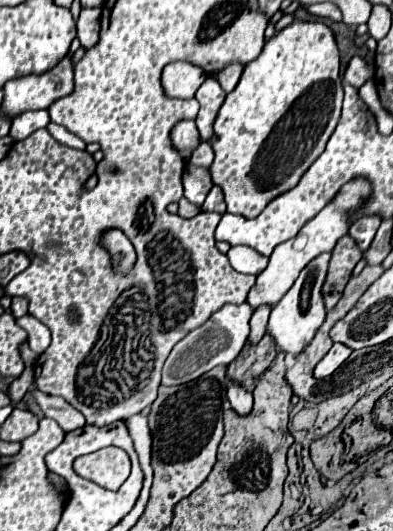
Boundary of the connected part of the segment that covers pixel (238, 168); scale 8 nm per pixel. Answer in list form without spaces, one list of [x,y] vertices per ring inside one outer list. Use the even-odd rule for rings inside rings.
[[[292,22],[266,42],[254,62],[246,64],[238,86],[226,96],[218,110],[212,124],[214,138],[210,140],[214,150],[210,174],[214,184],[222,188],[230,214],[240,214],[248,220],[256,218],[276,196],[292,190],[310,164],[324,152],[338,124],[344,96],[338,68],[340,60],[334,34],[322,22]]]

